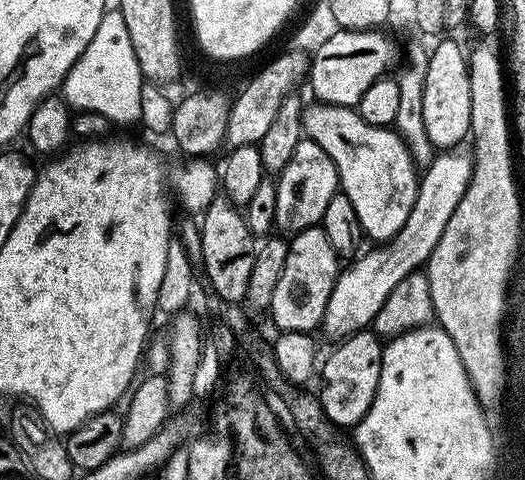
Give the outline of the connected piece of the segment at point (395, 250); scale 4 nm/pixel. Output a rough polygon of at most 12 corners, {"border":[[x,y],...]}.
{"border":[[436,154],[388,251],[339,280],[322,330],[370,328],[402,279],[426,264],[470,184]]}

